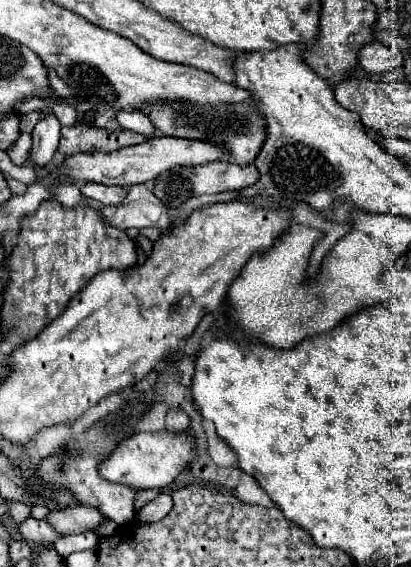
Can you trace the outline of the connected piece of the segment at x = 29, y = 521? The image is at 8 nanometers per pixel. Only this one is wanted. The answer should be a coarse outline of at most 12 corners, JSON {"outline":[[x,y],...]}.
{"outline":[[25,518],[17,524],[23,540],[49,546],[57,538],[43,520]]}

